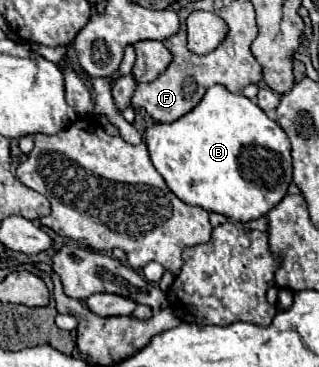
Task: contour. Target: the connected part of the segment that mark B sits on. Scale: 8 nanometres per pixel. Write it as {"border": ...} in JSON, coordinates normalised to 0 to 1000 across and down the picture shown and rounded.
{"border":[[[665,232],[646,259],[633,264],[633,275],[602,297],[589,302],[583,313],[571,313],[564,324],[539,330],[539,335],[483,335],[470,341],[458,357],[451,357],[451,384],[464,395],[464,411],[470,411],[470,428],[476,428],[476,444],[483,455],[495,460],[495,471],[514,482],[520,504],[533,510],[533,520],[577,553],[589,559],[621,559],[646,575],[677,575],[677,580],[696,580],[734,602],[784,602],[784,597],[809,597],[821,586],[834,586],[865,553],[878,553],[878,542],[897,531],[903,520],[903,504],[915,499],[915,428],[909,428],[909,384],[897,373],[897,362],[884,357],[884,346],[853,330],[803,281],[790,281],[777,264],[765,264],[759,253],[727,253],[715,248],[702,232]]]}

